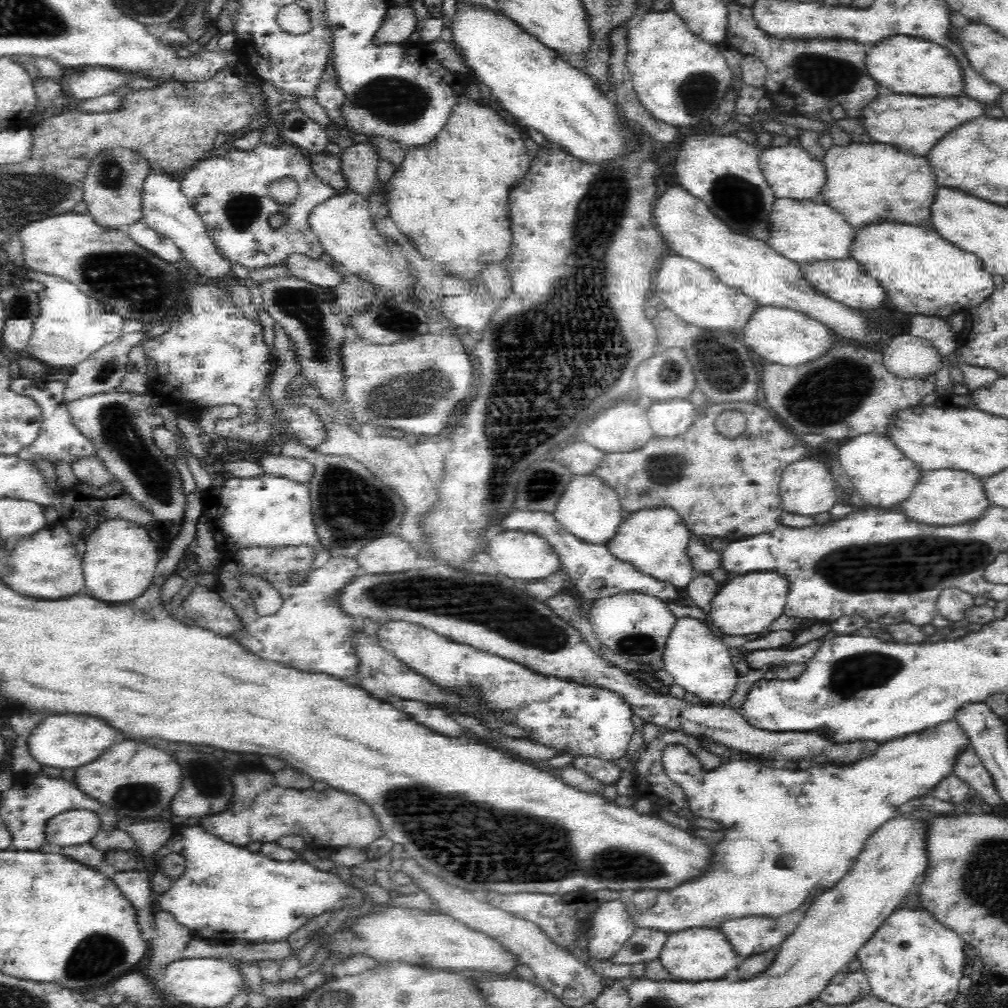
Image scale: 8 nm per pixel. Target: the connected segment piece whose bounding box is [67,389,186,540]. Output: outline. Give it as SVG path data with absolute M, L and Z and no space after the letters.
M114 390L85 396L67 404L72 424L92 443L95 456L107 471L142 505L152 511L167 528L171 540L178 536L185 514L182 478L174 460L164 454L153 439L158 420L146 412L150 406L162 405L157 394L132 394Z

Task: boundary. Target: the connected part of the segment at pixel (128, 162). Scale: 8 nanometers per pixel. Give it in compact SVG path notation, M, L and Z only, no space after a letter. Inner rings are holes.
M123 146L99 150L88 161L88 172L83 182L83 201L90 216L105 227L124 228L142 218L141 198L146 178L153 174L150 162L141 154Z

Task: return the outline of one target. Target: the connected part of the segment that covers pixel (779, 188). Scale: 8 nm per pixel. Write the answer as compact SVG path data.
M789 144L772 145L759 151L758 162L774 197L798 200L818 199L820 187L826 178L826 170L821 161L812 158L802 147Z

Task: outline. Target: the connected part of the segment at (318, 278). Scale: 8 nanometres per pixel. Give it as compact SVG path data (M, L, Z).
M289 254L284 264L290 275L322 288L334 288L344 278L344 273L338 273L321 258L306 254Z

